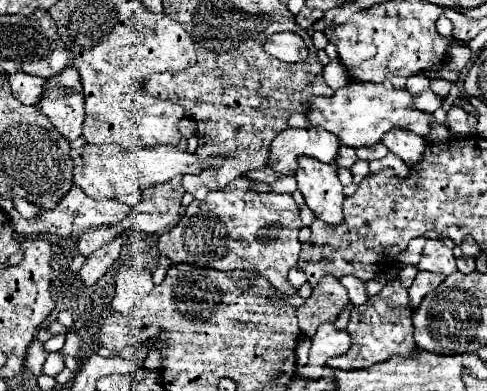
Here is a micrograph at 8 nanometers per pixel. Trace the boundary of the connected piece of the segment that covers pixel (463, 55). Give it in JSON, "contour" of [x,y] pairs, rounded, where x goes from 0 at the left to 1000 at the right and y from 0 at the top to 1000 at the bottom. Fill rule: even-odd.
{"contour":[[[928,105],[920,136],[918,169],[924,179],[947,184],[957,169],[967,143],[967,128],[955,110]]]}

